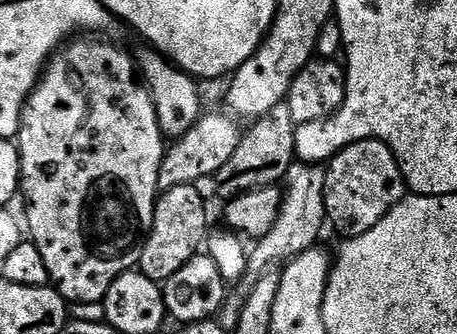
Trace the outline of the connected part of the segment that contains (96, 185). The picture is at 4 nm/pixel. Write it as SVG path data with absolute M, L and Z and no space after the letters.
M79 37L60 47L51 56L39 82L35 85L35 90L31 92L31 96L27 98L27 103L23 106L23 116L19 122L17 136L23 166L21 195L22 198L27 198L25 227L28 232L31 230L30 242L35 243L37 249L41 249L41 258L45 261L45 269L49 269L49 277L55 290L60 291L71 305L75 303L102 304L103 298L109 293L109 285L113 285L113 281L117 281L117 277L121 277L126 271L138 268L141 253L145 249L145 241L153 225L155 200L160 194L159 174L165 150L165 136L159 124L155 99L151 96L146 82L141 78L136 56L122 51L115 43L107 42L111 41L104 41L99 37Z

